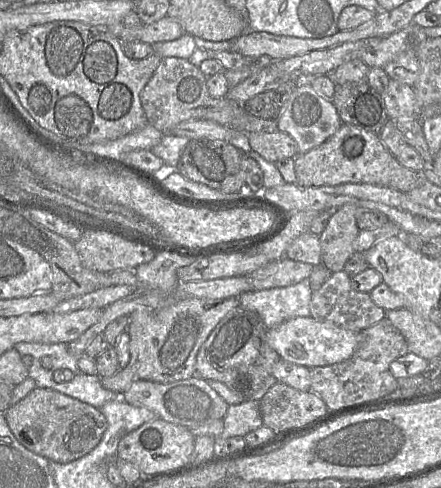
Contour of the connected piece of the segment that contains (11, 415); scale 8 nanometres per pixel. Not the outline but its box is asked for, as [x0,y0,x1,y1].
[4,388,107,464]

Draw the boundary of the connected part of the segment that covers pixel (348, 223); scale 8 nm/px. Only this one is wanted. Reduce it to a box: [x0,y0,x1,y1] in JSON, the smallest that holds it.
[319,204,359,273]

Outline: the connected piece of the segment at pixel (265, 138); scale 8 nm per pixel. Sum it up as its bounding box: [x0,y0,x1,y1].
[246,131,298,163]

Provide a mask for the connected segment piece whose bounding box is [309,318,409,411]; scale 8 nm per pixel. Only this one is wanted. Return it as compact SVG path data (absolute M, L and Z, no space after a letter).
M387 319L358 333L358 343L352 356L340 363L309 368L311 391L319 395L328 410L340 410L376 399L385 399L398 387L390 372L390 364L409 352L404 336Z

